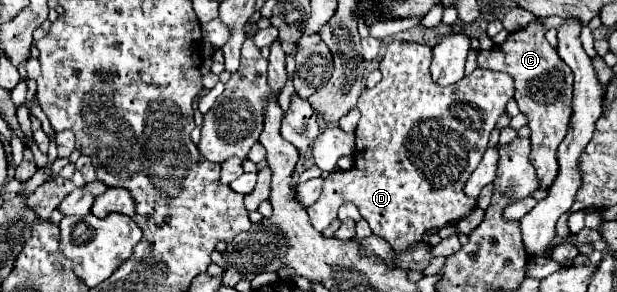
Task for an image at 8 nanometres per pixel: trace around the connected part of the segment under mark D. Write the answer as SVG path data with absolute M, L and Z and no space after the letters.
M391 41L385 47L385 57L379 63L383 79L373 89L365 89L359 97L361 119L355 129L357 147L353 155L353 167L349 171L331 171L325 177L321 197L307 209L311 223L317 231L325 231L343 203L357 205L361 217L369 223L371 231L383 237L395 253L405 251L411 243L423 241L431 231L441 229L449 223L457 223L467 217L475 207L477 199L463 193L463 185L469 175L477 169L489 135L497 125L497 119L505 113L505 105L513 99L513 79L507 73L489 71L477 67L471 75L461 81L441 87L431 81L431 47L415 41Z

